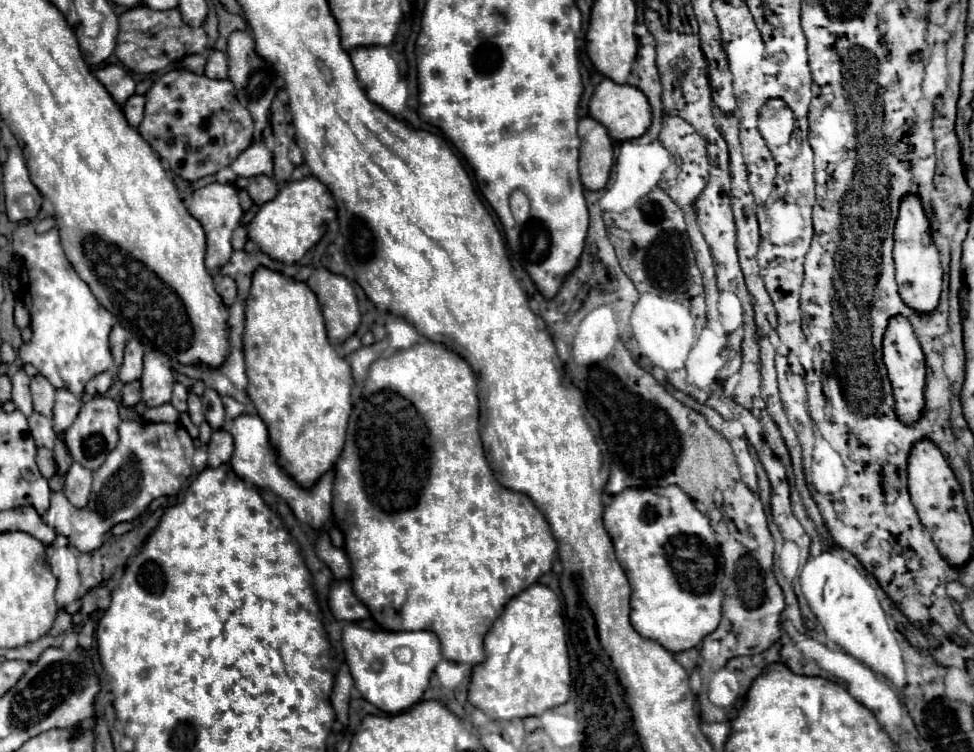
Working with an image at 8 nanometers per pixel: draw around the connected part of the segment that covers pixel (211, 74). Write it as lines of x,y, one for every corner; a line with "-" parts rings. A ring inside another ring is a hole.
211,50
205,64
207,78
227,78
227,56
219,50

